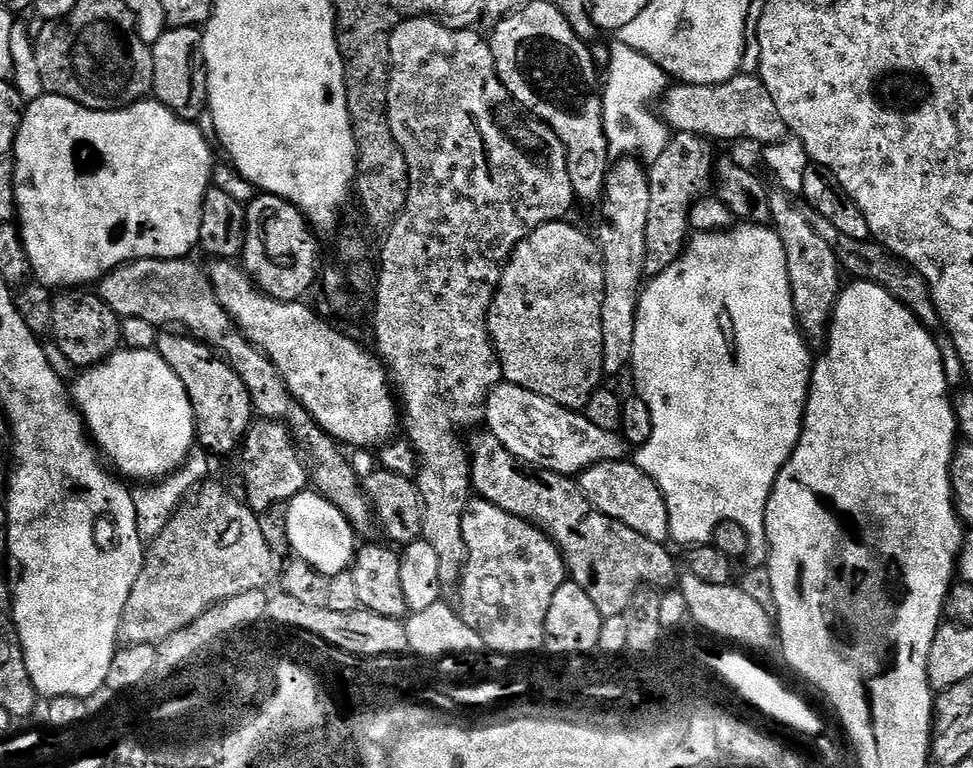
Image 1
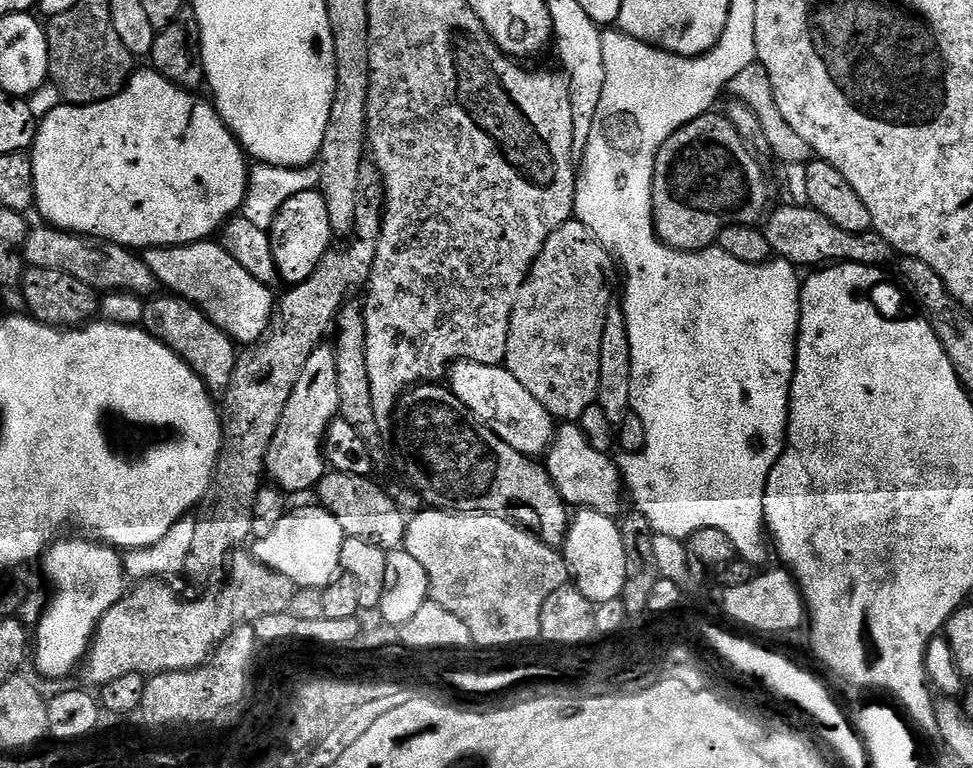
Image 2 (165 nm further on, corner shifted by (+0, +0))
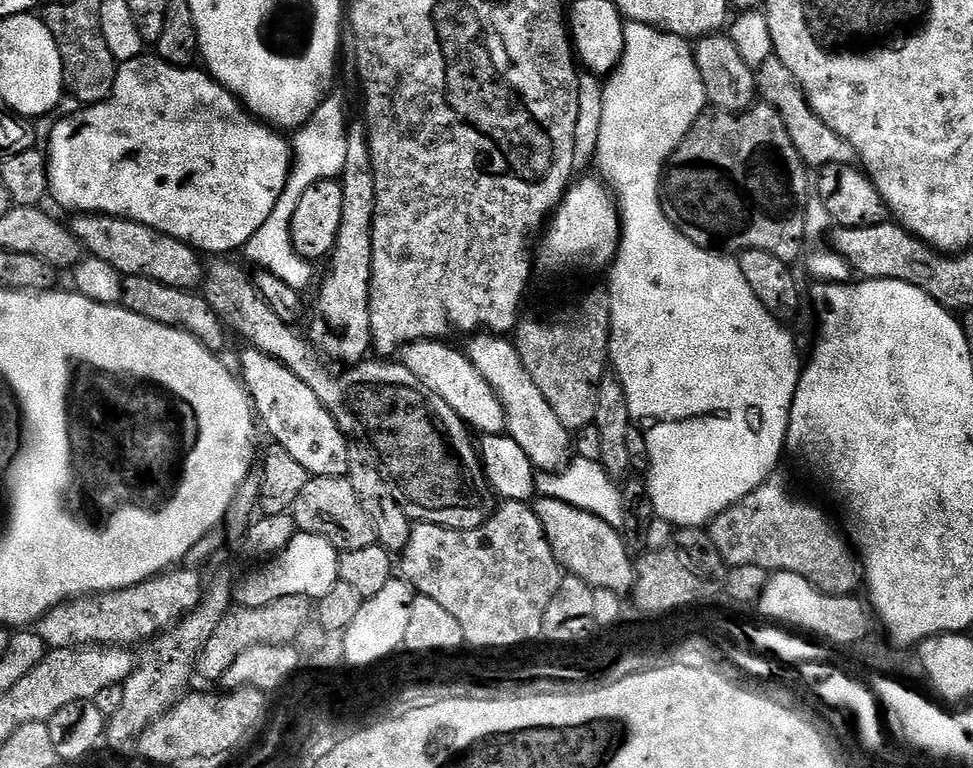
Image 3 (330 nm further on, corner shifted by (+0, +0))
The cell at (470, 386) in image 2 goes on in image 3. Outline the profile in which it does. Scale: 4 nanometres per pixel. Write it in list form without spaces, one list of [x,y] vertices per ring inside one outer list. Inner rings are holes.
[[[419,340],[408,344],[402,350],[402,362],[418,378],[418,382],[430,386],[442,402],[446,402],[461,418],[469,429],[484,436],[499,436],[505,431],[504,407],[496,396],[495,390],[484,381],[482,374],[473,366],[463,351],[460,352],[440,340]]]

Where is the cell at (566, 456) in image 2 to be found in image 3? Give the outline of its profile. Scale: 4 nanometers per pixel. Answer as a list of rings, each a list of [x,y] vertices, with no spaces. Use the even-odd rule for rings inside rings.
[[[491,334],[469,340],[472,341],[466,347],[466,355],[502,402],[507,435],[512,436],[514,442],[522,446],[522,450],[526,450],[526,458],[530,458],[533,468],[541,472],[563,468],[574,452],[573,433],[562,426],[562,422],[558,422],[554,410],[550,410],[550,402],[542,398],[542,390],[538,390],[530,374],[526,374],[526,366],[522,366],[522,358],[515,343],[511,339]]]

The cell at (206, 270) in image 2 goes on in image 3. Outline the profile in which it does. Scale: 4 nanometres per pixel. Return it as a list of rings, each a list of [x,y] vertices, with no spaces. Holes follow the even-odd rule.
[[[85,212],[71,217],[70,227],[74,238],[85,250],[88,256],[96,256],[102,262],[110,262],[114,270],[118,270],[121,276],[141,276],[142,278],[154,278],[154,282],[162,282],[166,286],[175,288],[195,289],[204,279],[205,265],[202,263],[201,253],[182,243],[178,238],[162,234],[145,224],[139,224],[133,220],[127,220],[121,216],[98,216],[95,212]]]

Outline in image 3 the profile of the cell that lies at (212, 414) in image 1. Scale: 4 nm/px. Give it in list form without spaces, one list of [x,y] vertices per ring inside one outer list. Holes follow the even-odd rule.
[[[126,276],[122,282],[122,298],[119,307],[130,310],[142,318],[150,318],[159,324],[181,328],[182,331],[189,332],[191,336],[198,338],[198,342],[202,342],[202,346],[206,346],[212,352],[223,353],[226,325],[218,318],[218,314],[214,314],[214,310],[204,301],[199,291],[166,286],[162,282],[154,282],[154,278]]]

